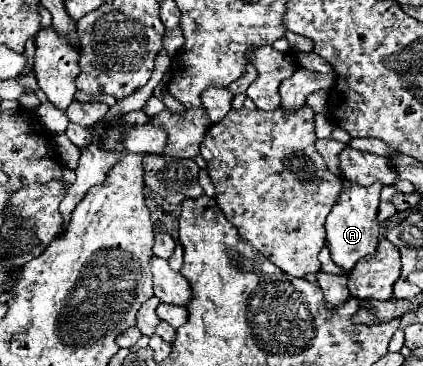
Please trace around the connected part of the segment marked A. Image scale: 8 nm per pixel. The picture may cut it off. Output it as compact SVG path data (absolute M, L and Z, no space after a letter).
M377 182L371 184L371 186L357 186L357 184L343 186L341 194L337 196L333 210L327 216L325 230L327 230L327 244L329 244L329 250L331 250L331 258L333 258L335 264L339 264L347 272L363 256L375 254L377 236L379 236L377 208L379 208L381 188L383 188L383 184L377 184Z

